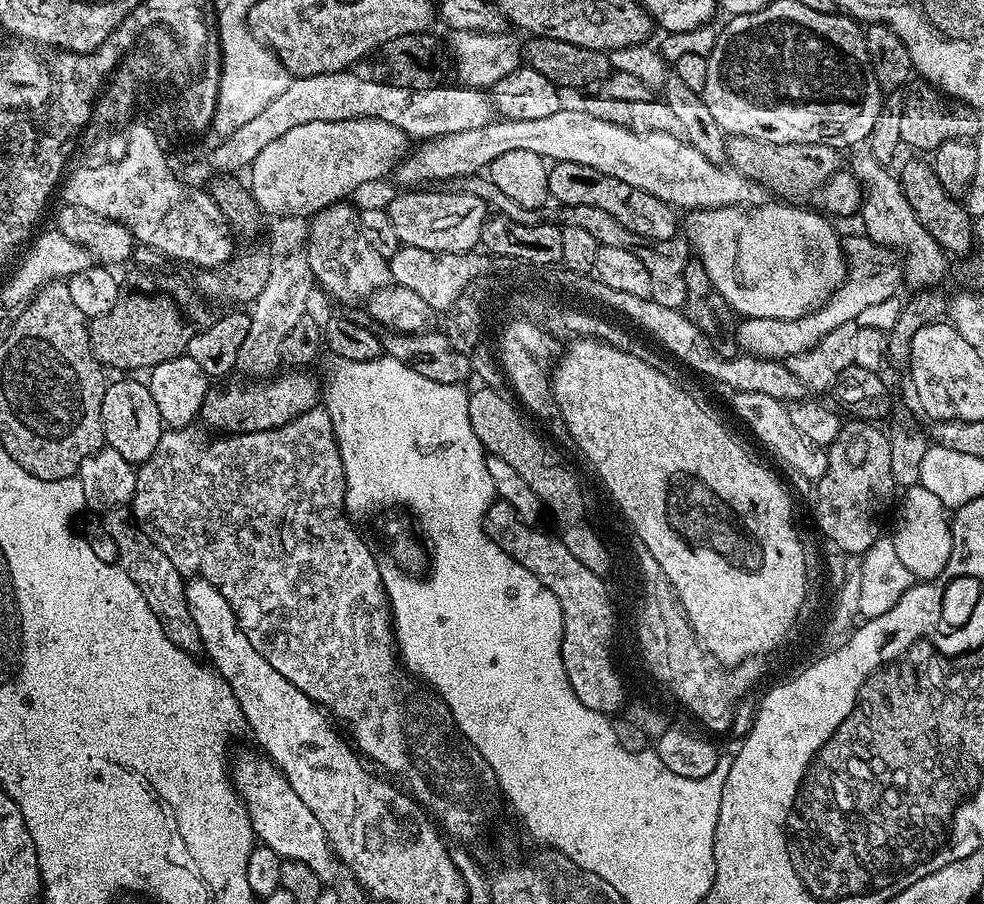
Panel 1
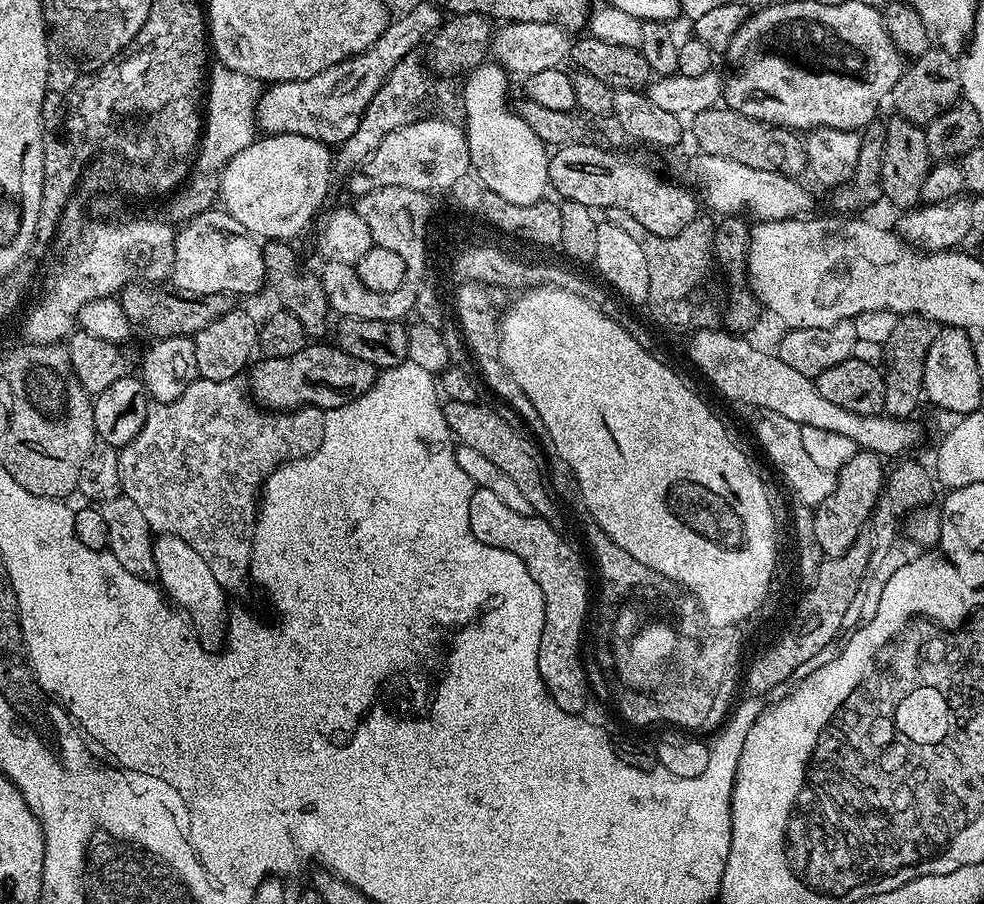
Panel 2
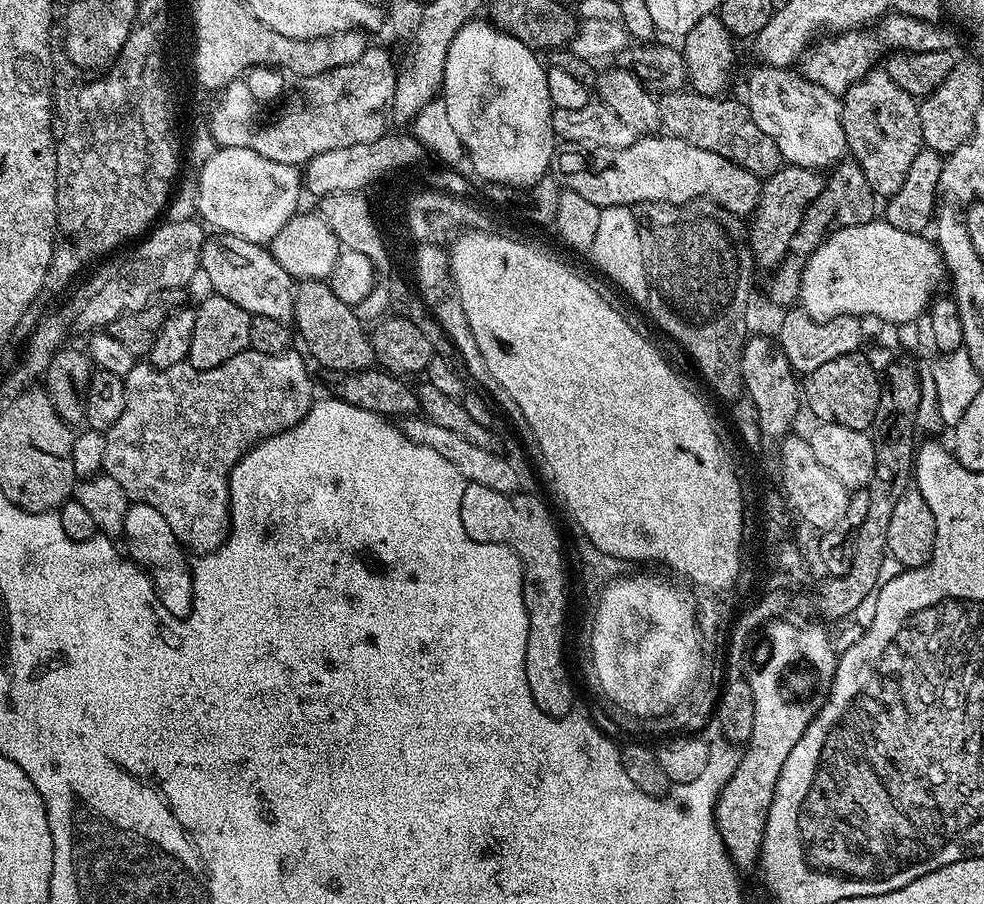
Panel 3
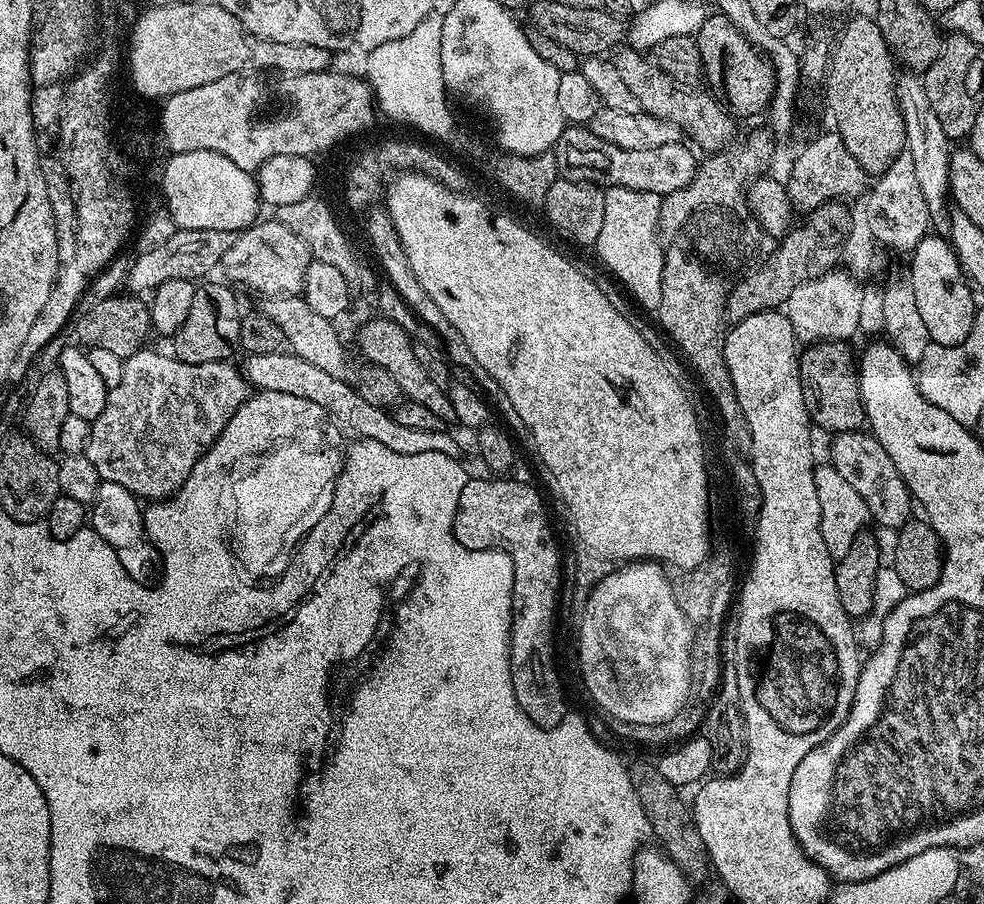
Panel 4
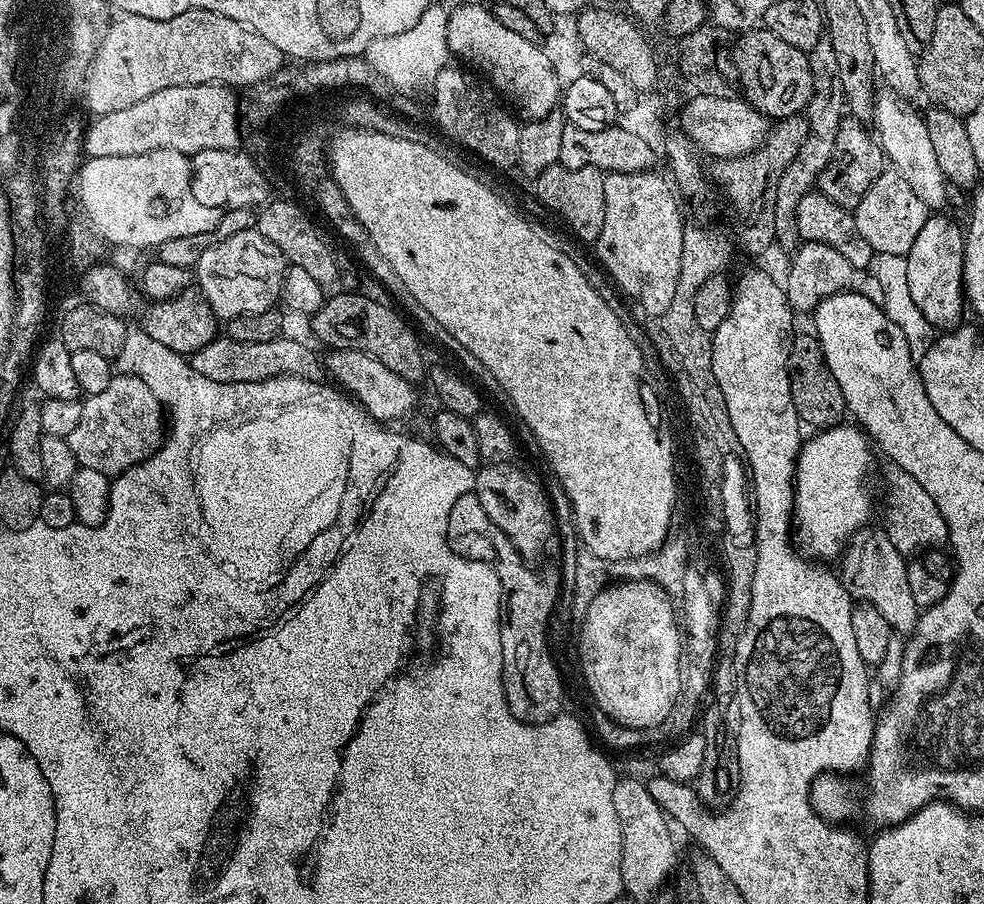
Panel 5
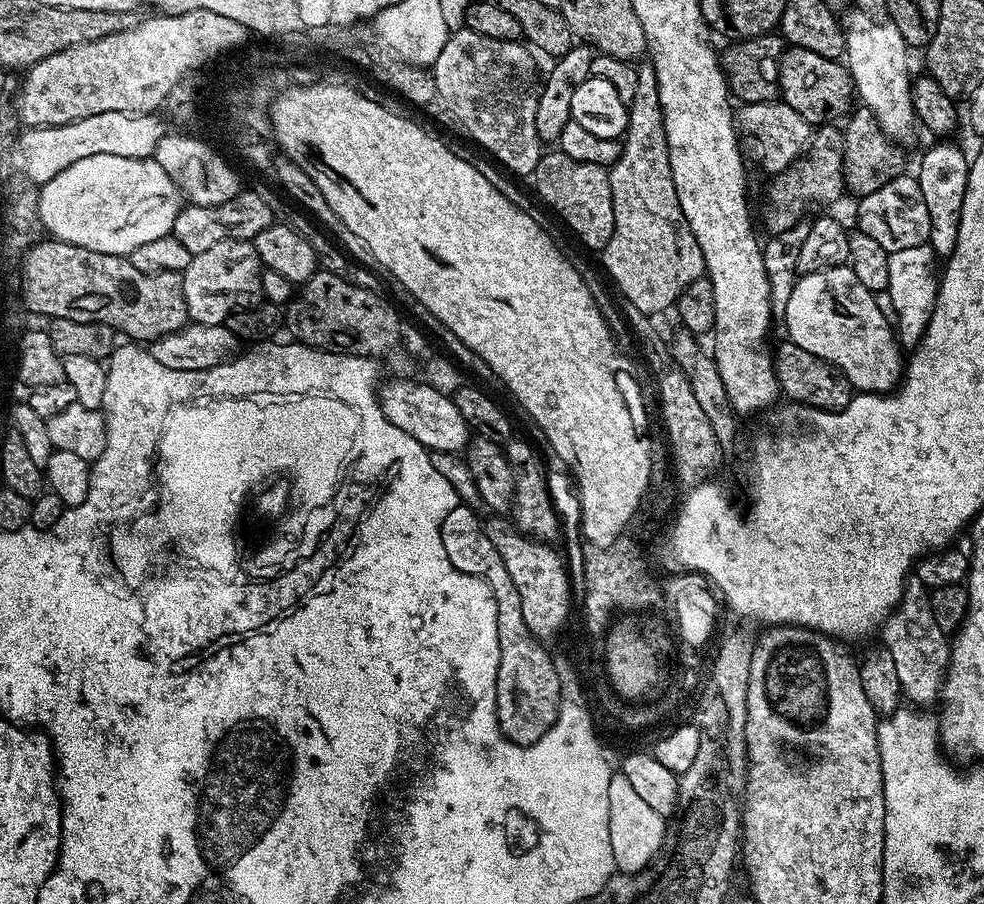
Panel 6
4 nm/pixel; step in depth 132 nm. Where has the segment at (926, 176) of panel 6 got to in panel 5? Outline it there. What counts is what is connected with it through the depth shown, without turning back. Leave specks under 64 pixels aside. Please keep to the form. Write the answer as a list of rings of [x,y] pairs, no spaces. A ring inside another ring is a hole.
[[[932,214],[922,226],[922,231],[918,233],[918,238],[914,238],[914,246],[910,246],[908,251],[908,261],[906,262],[906,279],[910,282],[910,294],[914,297],[914,306],[918,306],[918,310],[922,310],[922,314],[926,318],[926,322],[930,322],[933,329],[936,330],[952,330],[961,323],[960,315],[966,312],[966,297],[964,294],[964,237],[965,233],[951,220],[950,217],[944,216],[948,214]]]

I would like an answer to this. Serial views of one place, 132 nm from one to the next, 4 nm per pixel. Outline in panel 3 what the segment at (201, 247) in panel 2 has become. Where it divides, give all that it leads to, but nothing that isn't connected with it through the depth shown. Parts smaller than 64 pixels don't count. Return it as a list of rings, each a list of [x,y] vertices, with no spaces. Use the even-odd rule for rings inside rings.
[[[216,234],[205,239],[200,255],[200,272],[212,283],[211,291],[222,298],[230,298],[234,306],[242,306],[251,316],[265,316],[275,320],[291,321],[294,298],[293,277],[278,266],[271,251],[263,244],[246,242],[246,238],[234,238]]]

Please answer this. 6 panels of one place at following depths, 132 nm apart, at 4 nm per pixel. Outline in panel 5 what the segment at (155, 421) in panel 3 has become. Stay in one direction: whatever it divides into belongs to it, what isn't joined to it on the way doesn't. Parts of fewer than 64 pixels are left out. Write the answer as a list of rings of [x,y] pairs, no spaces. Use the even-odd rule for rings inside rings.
[[[127,374],[113,375],[110,386],[102,394],[87,397],[82,403],[82,419],[70,430],[67,441],[79,467],[98,470],[109,478],[115,478],[128,468],[148,459],[166,439],[166,412],[154,390],[142,378]]]

